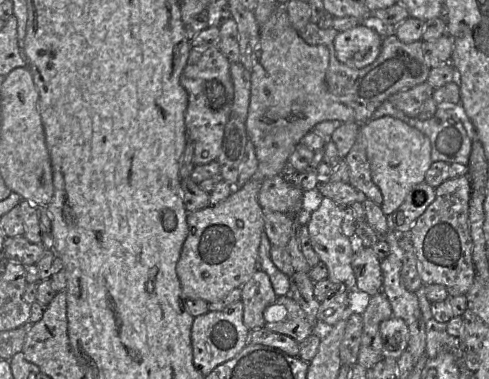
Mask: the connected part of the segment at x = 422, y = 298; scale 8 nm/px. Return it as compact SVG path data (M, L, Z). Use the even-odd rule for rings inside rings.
M424 285L415 292L426 327L426 355L436 357L440 352L455 352L459 355L458 339L447 333L447 325L438 322L431 313L431 302L427 299Z

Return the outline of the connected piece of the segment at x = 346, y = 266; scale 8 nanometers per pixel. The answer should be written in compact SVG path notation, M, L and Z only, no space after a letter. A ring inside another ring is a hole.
M324 197L319 207L311 212L307 228L313 250L328 270L327 279L336 285L344 285L350 292L356 290L356 278L351 267L351 260L356 252L354 239L342 232L343 209L331 199Z

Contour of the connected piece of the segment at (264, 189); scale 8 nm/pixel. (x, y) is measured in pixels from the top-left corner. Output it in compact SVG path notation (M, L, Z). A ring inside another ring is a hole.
M284 175L266 179L259 192L263 210L296 215L302 209L303 190L293 185Z

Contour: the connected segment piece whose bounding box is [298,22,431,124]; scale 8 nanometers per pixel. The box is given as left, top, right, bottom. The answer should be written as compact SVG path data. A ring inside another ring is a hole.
M309 22L298 31L299 36L307 44L324 45L328 48L329 66L325 78L327 89L339 102L353 109L354 121L358 124L370 121L376 109L391 95L427 81L431 67L424 59L422 40L403 43L394 34L385 35L376 60L364 68L356 69L346 66L337 59L334 49L334 39L337 33L338 31L333 27L321 29L313 22Z

